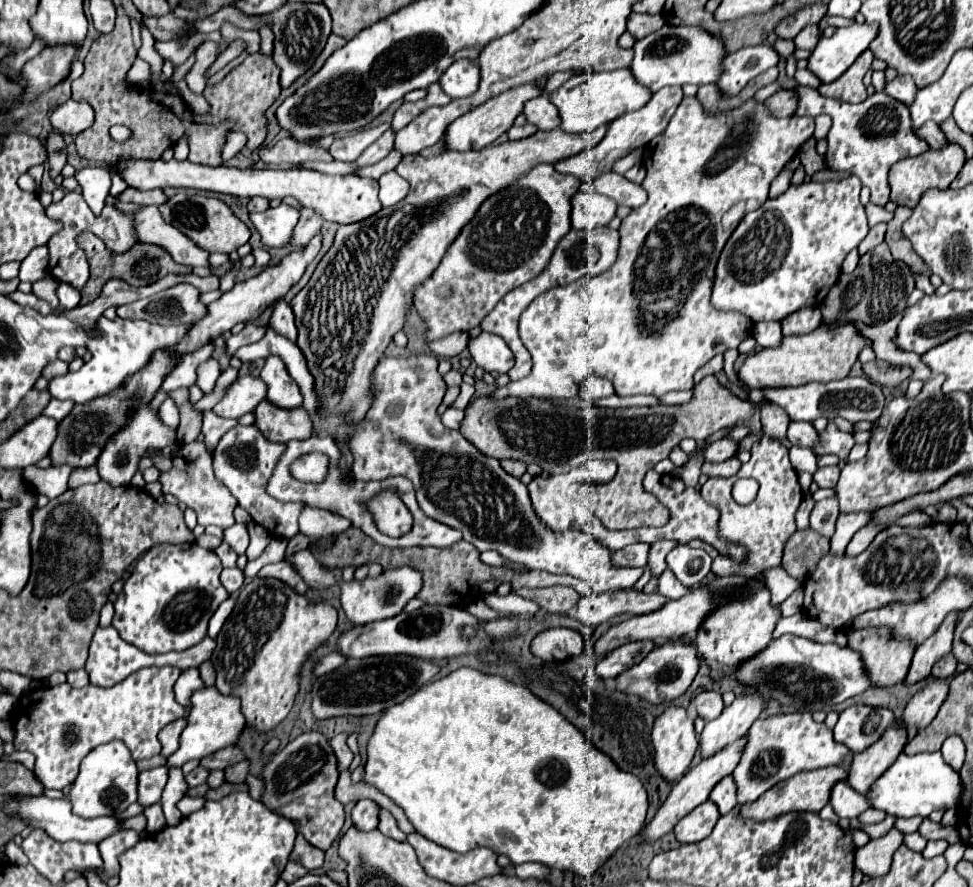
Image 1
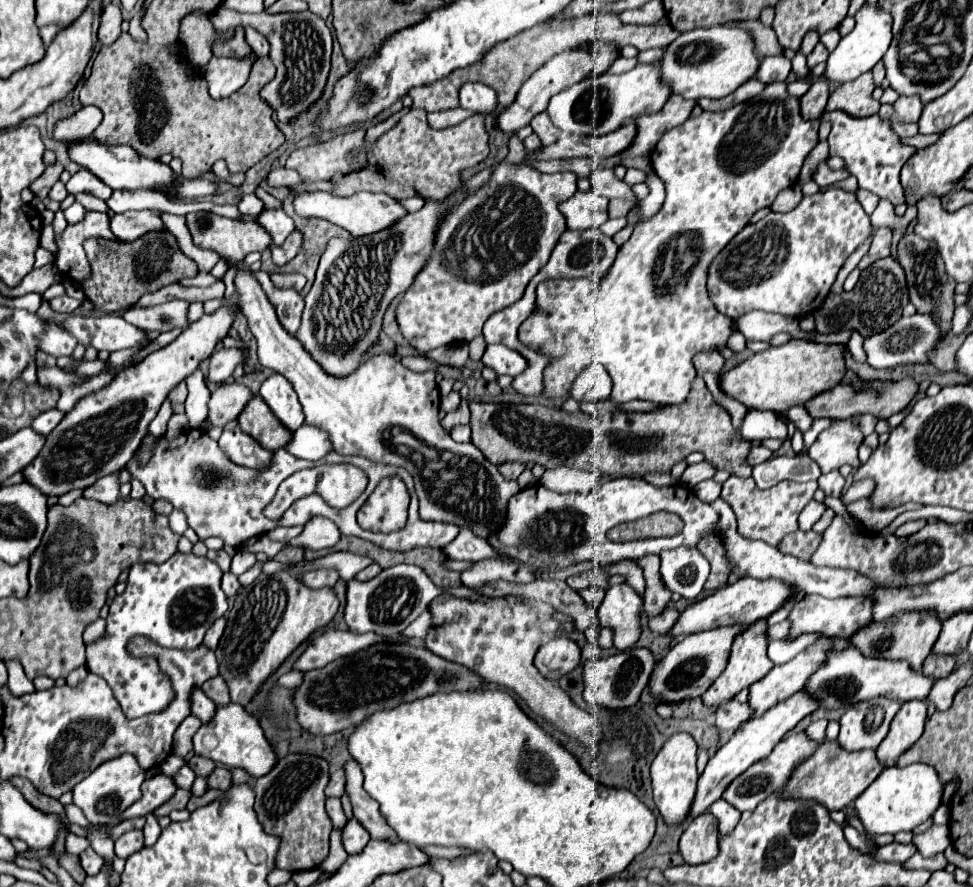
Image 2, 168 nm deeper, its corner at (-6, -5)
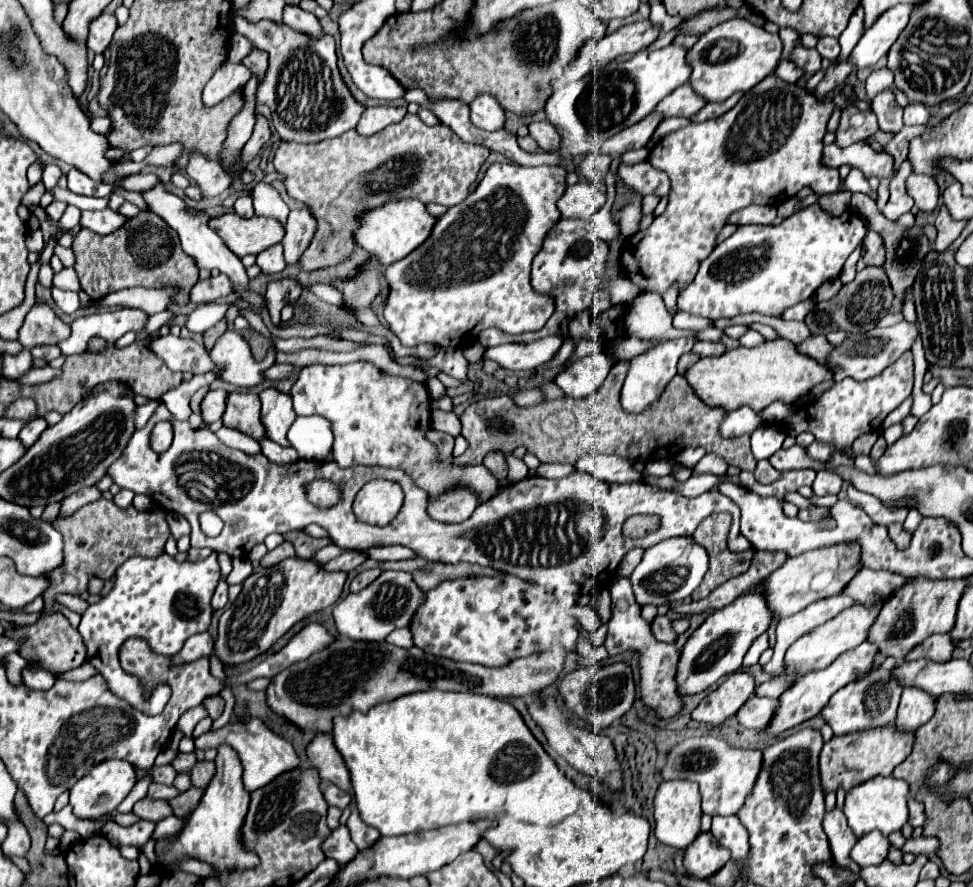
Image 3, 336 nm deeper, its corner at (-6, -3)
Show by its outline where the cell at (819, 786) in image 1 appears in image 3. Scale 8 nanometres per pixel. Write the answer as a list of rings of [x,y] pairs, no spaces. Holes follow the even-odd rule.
[[[894,724],[856,732],[856,734],[834,736],[830,742],[822,746],[822,752],[820,752],[820,784],[824,794],[836,792],[840,788],[848,792],[852,790],[852,786],[858,786],[860,782],[866,782],[868,778],[890,776],[894,766],[904,762],[906,756],[910,754],[912,742],[914,742],[914,734],[896,732]]]

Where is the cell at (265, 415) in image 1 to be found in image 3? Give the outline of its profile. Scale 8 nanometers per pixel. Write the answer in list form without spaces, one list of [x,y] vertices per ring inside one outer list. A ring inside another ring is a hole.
[[[230,392],[222,422],[224,426],[236,428],[254,440],[266,438],[264,424],[260,422],[260,400],[252,392]]]

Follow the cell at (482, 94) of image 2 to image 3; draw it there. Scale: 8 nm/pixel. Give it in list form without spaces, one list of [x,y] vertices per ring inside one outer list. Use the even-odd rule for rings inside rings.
[[[480,94],[470,102],[470,118],[482,130],[498,130],[504,126],[504,110],[492,94]]]

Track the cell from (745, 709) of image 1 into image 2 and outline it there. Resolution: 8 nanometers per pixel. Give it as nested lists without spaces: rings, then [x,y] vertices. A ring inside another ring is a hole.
[[[820,636],[812,646],[808,646],[806,650],[802,650],[802,652],[800,652],[798,656],[794,656],[790,662],[780,664],[780,666],[774,666],[762,680],[758,680],[756,684],[752,684],[752,688],[750,688],[750,700],[748,700],[748,704],[752,706],[754,716],[760,716],[760,712],[766,712],[766,710],[772,708],[774,704],[784,702],[784,700],[790,698],[794,692],[802,690],[802,688],[804,688],[804,682],[816,672],[816,668],[820,668],[822,664],[826,664],[830,652],[840,652],[840,650],[844,650],[844,648],[850,648],[850,646],[852,646],[852,642],[846,640],[846,638],[826,638],[826,636]]]

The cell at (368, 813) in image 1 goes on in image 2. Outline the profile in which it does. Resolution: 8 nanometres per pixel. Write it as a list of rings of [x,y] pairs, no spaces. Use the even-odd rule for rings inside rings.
[[[352,818],[344,828],[342,828],[342,844],[344,850],[348,854],[358,854],[364,850],[364,846],[368,844],[370,836],[368,832],[364,832],[364,828],[360,828],[360,824],[356,824],[356,818]]]

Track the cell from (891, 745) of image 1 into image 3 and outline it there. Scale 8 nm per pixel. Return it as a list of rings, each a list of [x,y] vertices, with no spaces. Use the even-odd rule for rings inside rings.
[[[904,688],[900,706],[898,706],[898,718],[896,718],[896,730],[904,732],[916,732],[922,724],[926,724],[934,714],[934,698],[930,694],[924,694],[916,688]]]

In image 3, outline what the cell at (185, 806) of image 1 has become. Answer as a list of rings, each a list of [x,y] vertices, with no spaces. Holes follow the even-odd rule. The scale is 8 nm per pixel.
[[[168,816],[168,818],[164,818],[164,820],[160,820],[160,822],[156,824],[156,830],[154,830],[154,840],[158,840],[160,836],[168,836],[168,834],[178,832],[182,826],[184,826],[184,818],[178,818],[178,816]]]

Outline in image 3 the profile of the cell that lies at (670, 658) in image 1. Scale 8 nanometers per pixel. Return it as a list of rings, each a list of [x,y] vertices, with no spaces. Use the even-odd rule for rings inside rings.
[[[756,592],[742,594],[732,604],[710,614],[690,634],[690,638],[682,648],[678,672],[676,672],[676,684],[678,684],[680,696],[704,692],[720,678],[736,672],[740,668],[740,662],[744,660],[744,654],[752,646],[754,638],[758,638],[762,632],[768,630],[770,620],[772,620],[772,612],[768,610],[762,594],[756,594]]]

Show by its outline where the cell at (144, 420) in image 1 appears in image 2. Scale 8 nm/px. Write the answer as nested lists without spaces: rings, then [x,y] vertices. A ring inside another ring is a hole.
[[[112,474],[112,476],[102,476],[96,484],[88,486],[84,492],[82,492],[84,498],[92,498],[92,500],[98,500],[102,504],[114,504],[118,498],[120,498],[120,484],[118,484],[118,476]]]

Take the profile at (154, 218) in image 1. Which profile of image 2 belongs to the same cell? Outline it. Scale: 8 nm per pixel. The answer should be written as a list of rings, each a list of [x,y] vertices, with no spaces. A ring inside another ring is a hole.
[[[152,210],[140,212],[122,212],[110,216],[110,230],[118,240],[136,240],[150,230],[166,230],[160,216]]]

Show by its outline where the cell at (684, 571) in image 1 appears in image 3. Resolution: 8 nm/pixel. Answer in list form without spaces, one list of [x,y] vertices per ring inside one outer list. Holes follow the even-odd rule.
[[[668,538],[650,546],[644,552],[644,558],[632,572],[630,582],[636,594],[636,602],[640,606],[644,604],[660,606],[664,604],[664,600],[676,602],[688,598],[696,590],[696,586],[700,586],[706,572],[708,572],[708,554],[704,546],[696,544],[694,538]]]

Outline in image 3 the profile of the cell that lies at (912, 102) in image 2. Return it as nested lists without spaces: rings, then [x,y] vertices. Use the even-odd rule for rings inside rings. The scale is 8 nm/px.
[[[910,102],[904,106],[904,124],[912,126],[912,124],[926,124],[930,118],[930,110],[924,104],[918,102]]]

